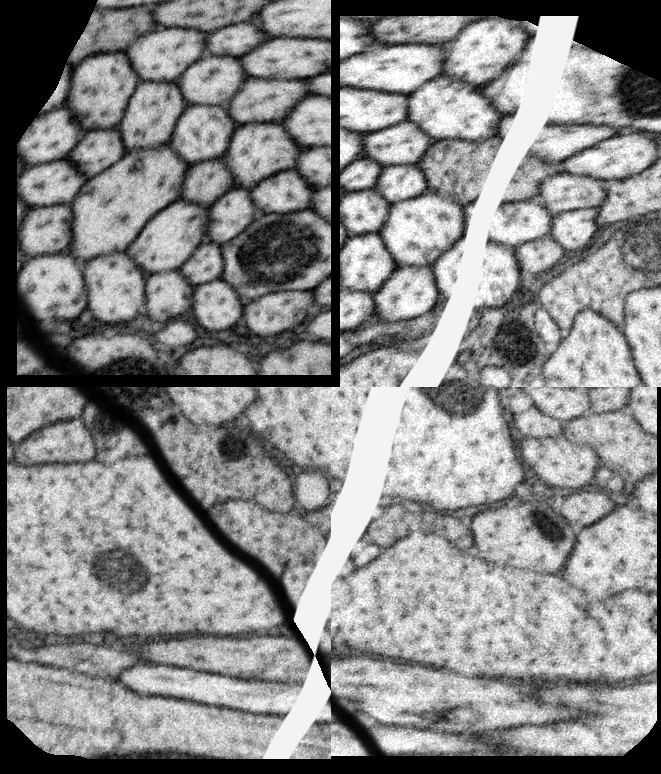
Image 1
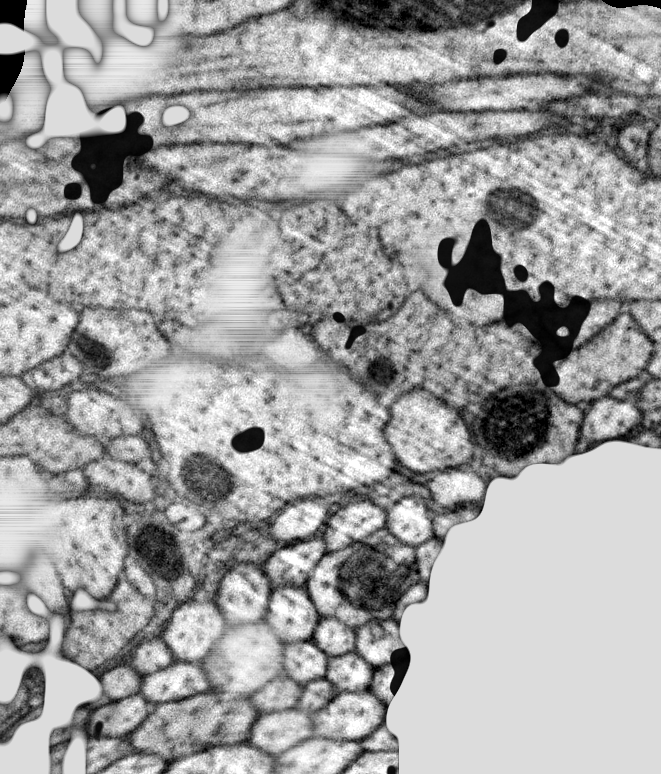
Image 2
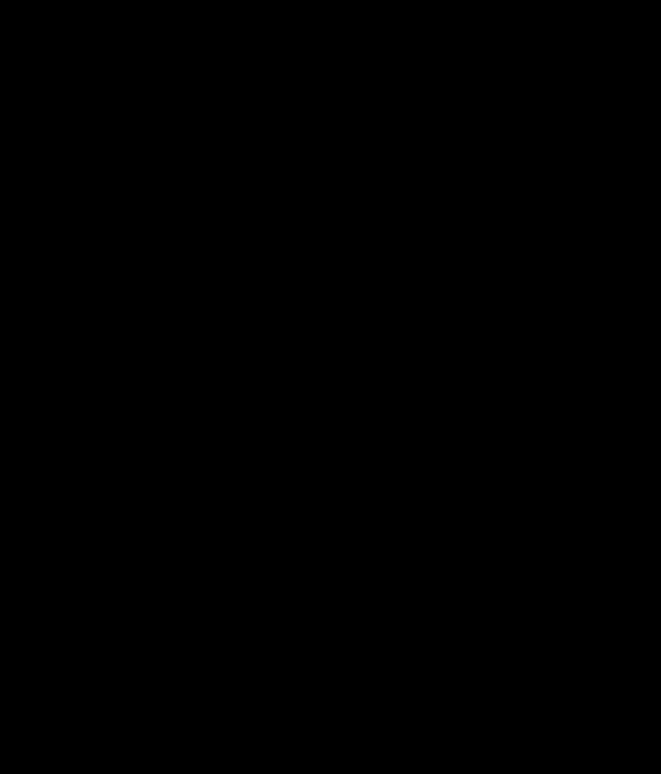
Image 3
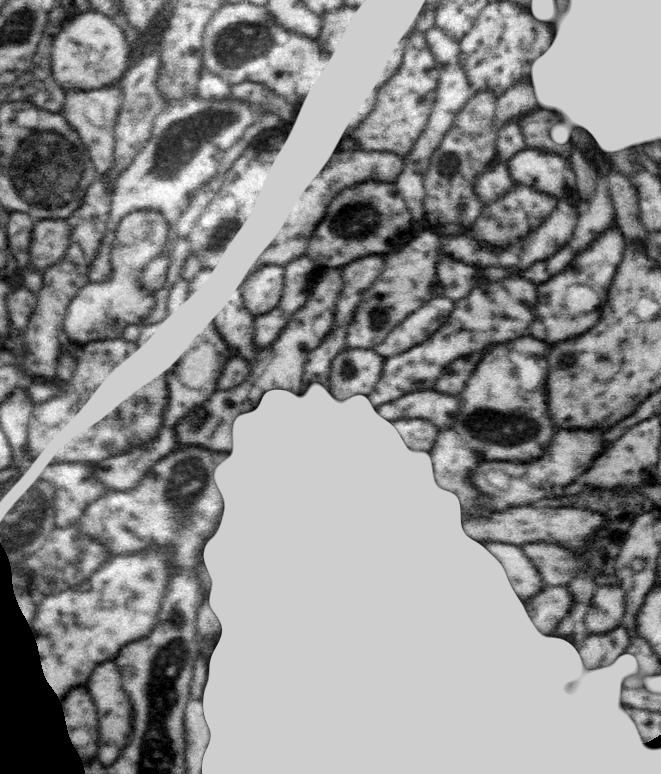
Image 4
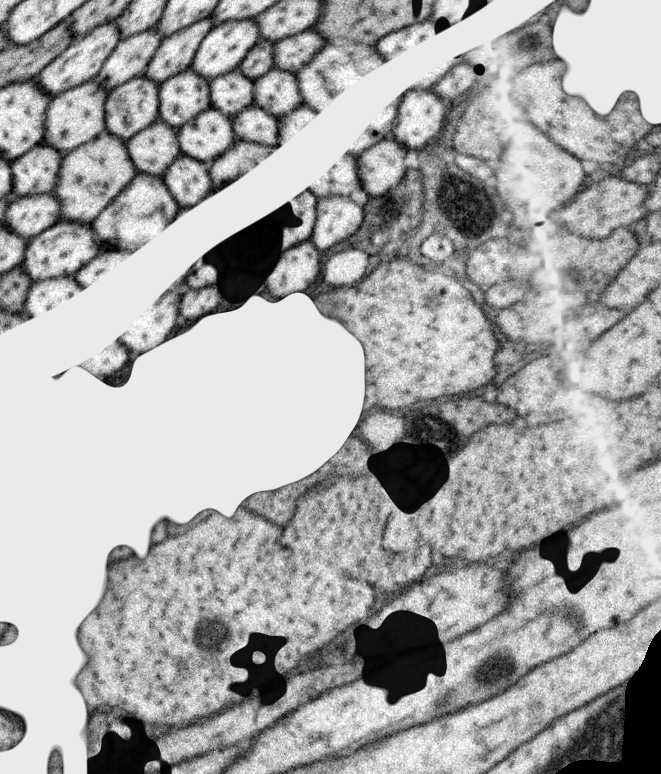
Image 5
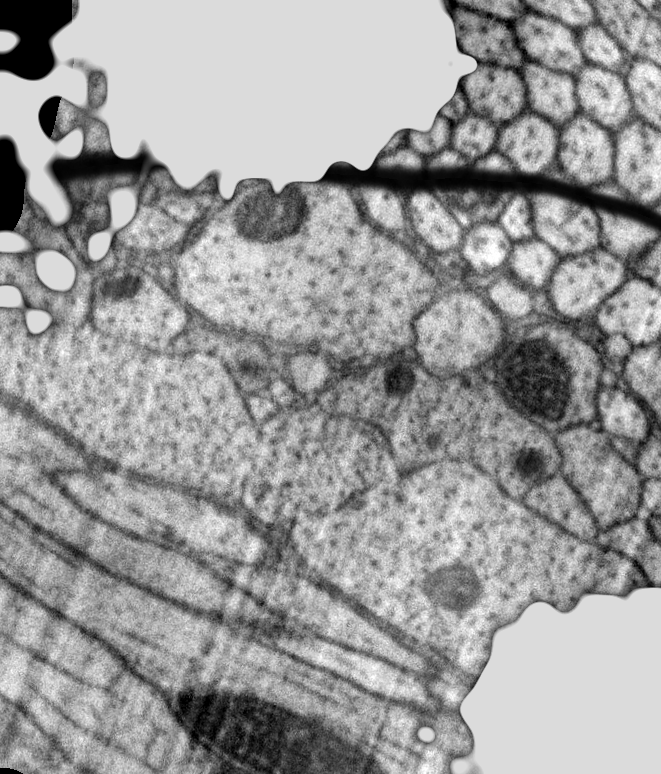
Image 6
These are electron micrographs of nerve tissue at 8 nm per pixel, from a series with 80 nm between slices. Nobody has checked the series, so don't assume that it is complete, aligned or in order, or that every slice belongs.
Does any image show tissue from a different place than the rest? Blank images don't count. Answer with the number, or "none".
4

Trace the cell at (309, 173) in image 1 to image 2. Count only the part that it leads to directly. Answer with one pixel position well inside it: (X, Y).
(350, 672)

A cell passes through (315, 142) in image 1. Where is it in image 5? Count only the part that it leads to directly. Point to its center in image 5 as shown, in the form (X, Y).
(224, 48)

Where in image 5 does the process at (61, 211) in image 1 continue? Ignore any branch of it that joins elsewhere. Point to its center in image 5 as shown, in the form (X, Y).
(59, 251)

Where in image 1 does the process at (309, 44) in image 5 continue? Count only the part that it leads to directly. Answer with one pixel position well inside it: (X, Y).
(398, 183)

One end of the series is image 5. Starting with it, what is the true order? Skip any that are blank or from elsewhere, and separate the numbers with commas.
5, 2, 6, 1

